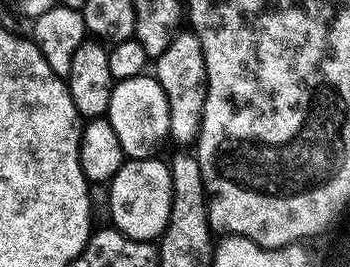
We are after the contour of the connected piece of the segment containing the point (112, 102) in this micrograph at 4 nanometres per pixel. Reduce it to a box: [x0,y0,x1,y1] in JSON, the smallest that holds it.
[105,72,168,159]

